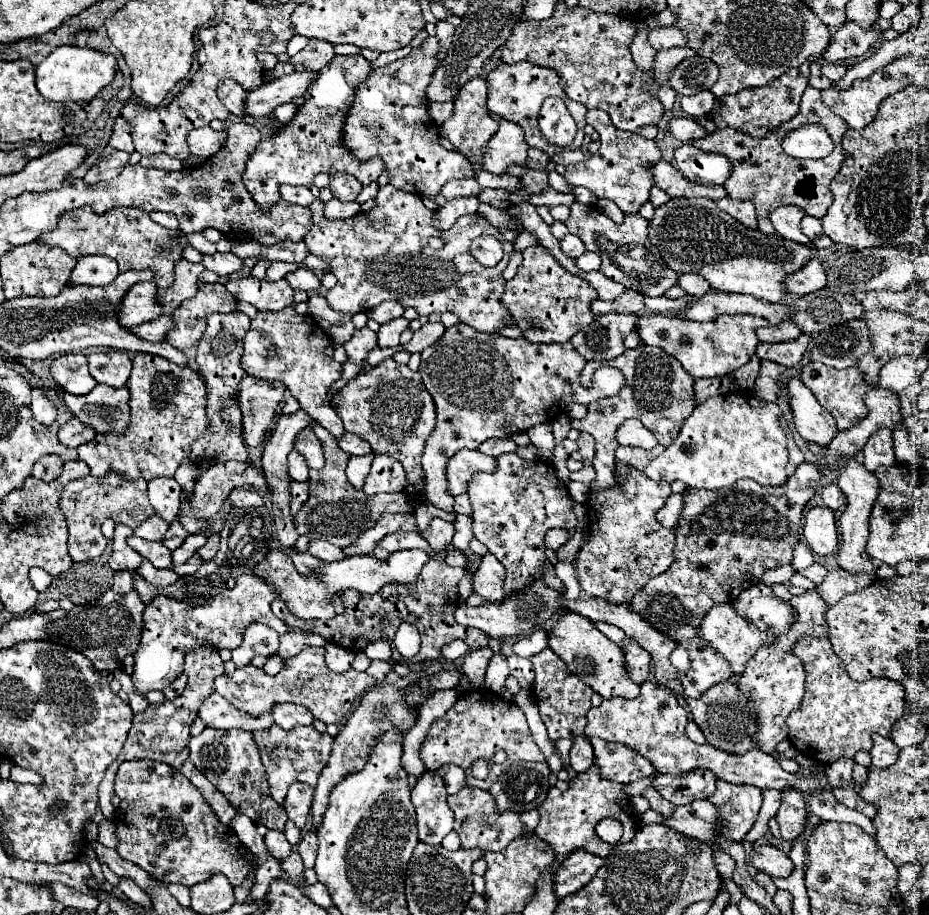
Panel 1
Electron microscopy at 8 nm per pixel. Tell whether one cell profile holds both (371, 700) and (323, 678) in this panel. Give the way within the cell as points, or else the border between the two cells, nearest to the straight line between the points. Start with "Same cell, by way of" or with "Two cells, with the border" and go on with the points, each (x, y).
Two cells, with the border (340, 725), (353, 712), (353, 708), (360, 702), (367, 688), (374, 686), (376, 683)

